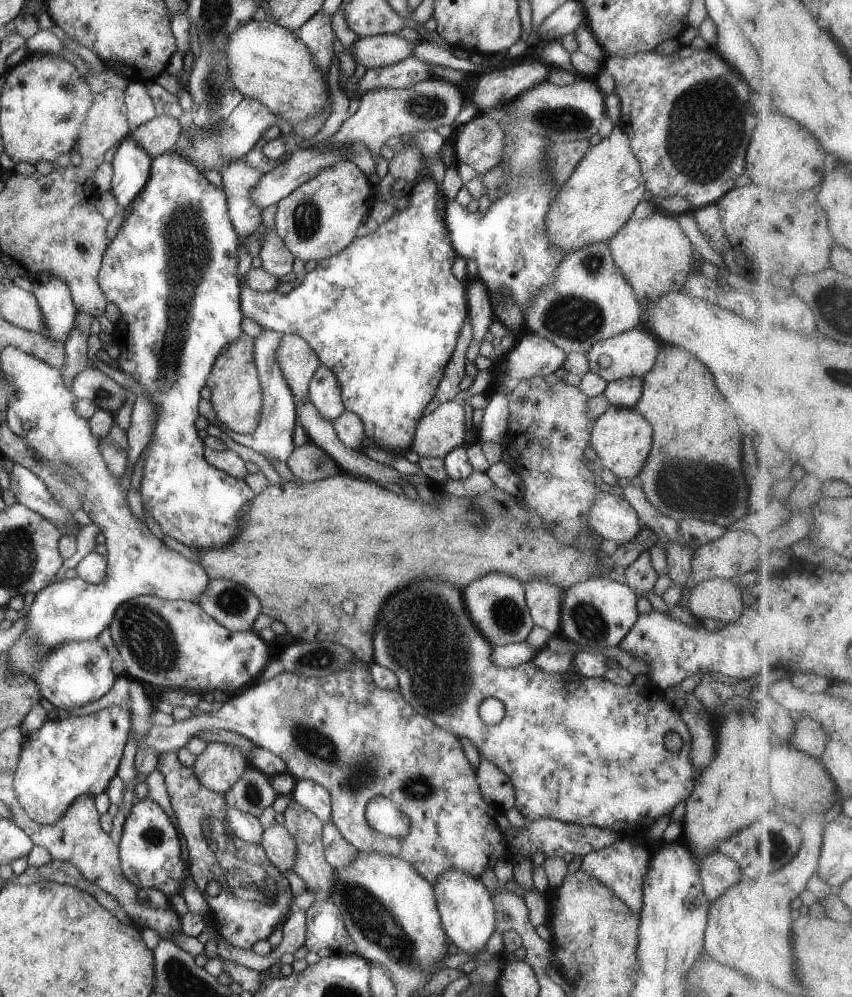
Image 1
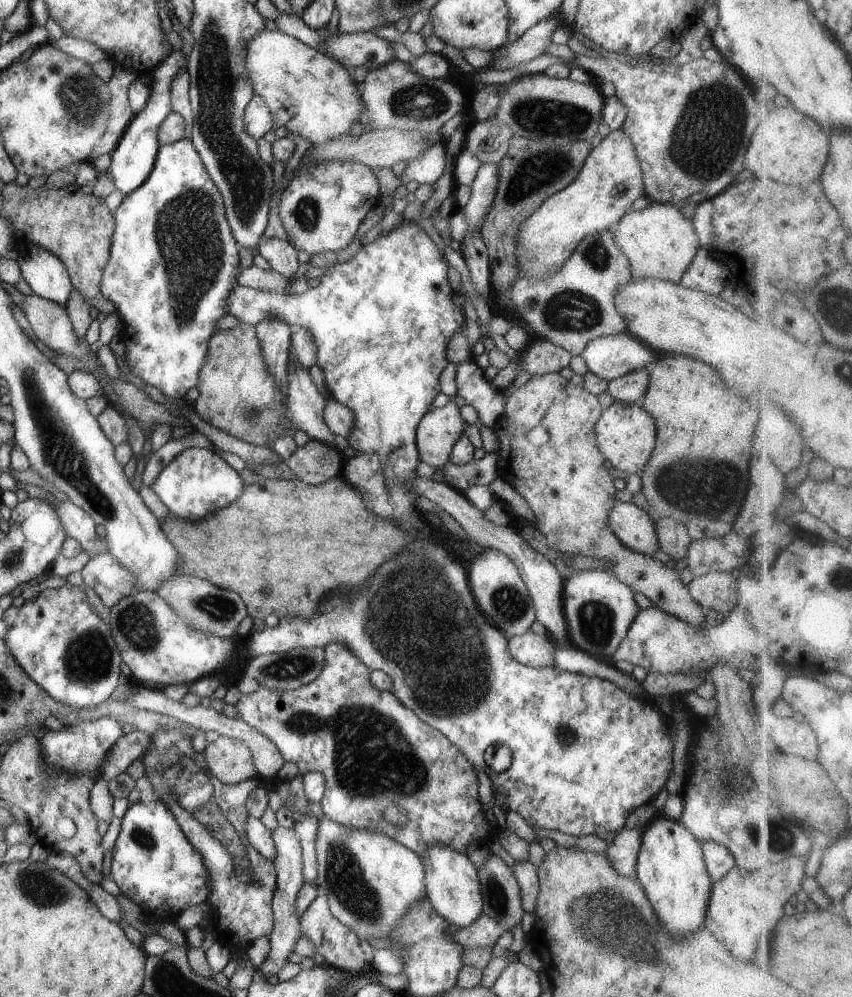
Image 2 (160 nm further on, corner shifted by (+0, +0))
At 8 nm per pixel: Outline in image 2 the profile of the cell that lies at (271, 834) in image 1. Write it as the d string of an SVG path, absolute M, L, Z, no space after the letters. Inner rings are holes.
M277 827L271 832L275 847L277 850L276 858L272 861L275 866L277 885L273 894L273 929L268 935L270 939L271 949L262 964L257 968L266 980L271 974L278 974L283 966L286 966L288 956L294 952L294 947L300 937L303 935L301 931L301 917L297 913L295 905L299 890L305 883L303 875L303 850L300 839L296 831L292 828Z

